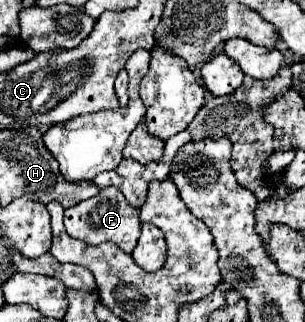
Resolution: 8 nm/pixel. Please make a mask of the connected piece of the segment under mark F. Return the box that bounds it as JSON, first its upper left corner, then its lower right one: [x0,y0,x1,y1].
[65,187,141,253]

